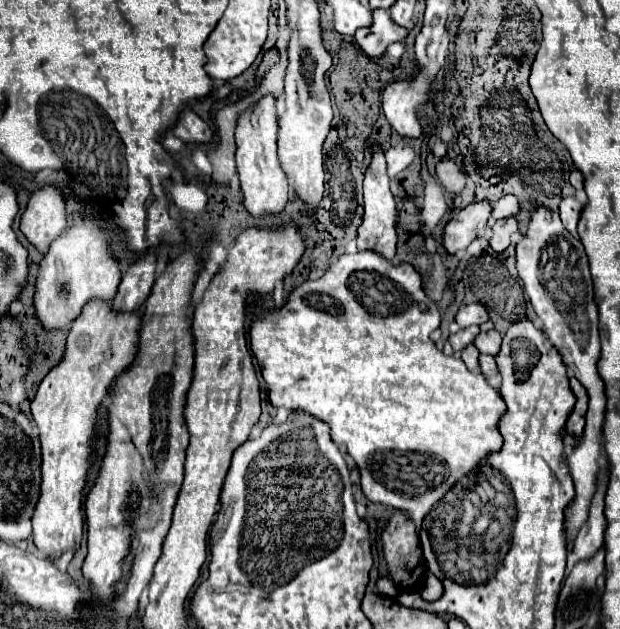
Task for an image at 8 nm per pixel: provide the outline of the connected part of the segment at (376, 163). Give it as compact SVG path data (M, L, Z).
M378 143L370 145L372 147L372 163L366 171L364 177L364 221L358 227L358 251L374 251L380 253L384 259L392 261L396 255L396 197L390 191L390 177L386 173L386 161L384 153Z

